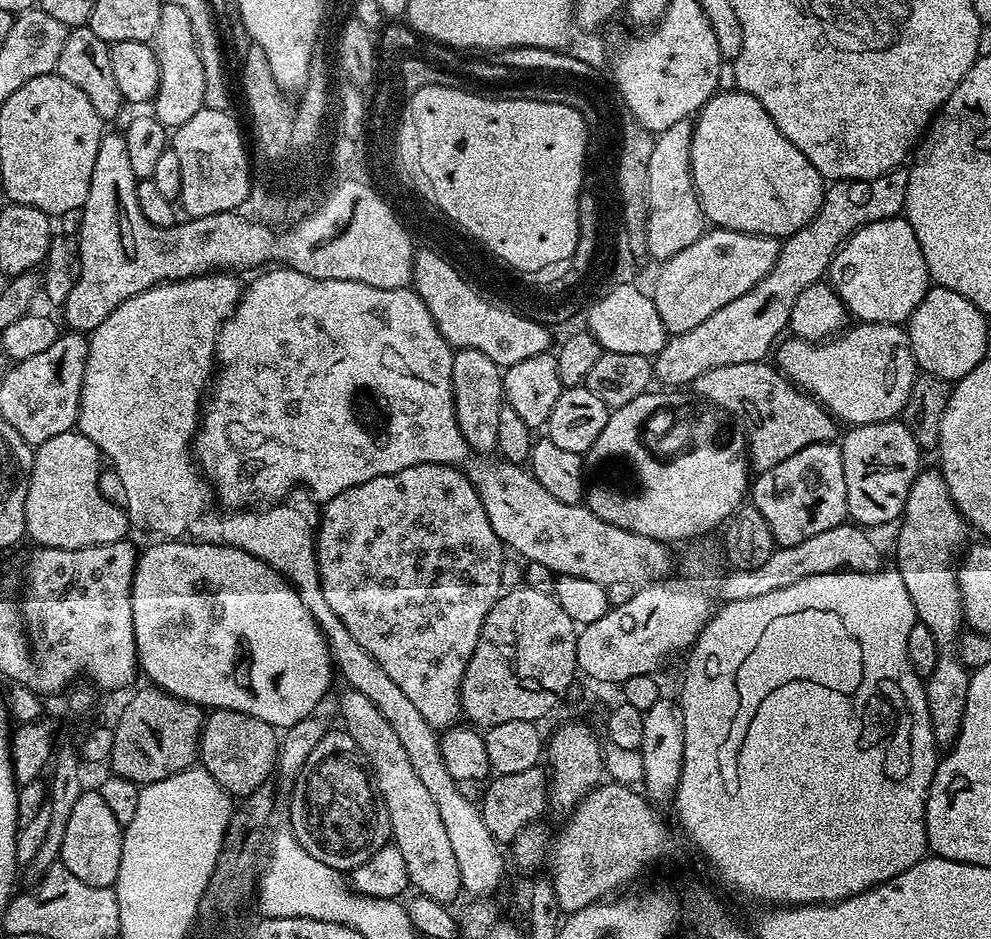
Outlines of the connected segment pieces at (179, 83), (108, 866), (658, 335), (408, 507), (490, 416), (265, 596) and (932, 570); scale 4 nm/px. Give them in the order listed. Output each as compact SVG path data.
M171 2L161 5L154 47L160 67L154 115L162 121L165 128L175 130L190 122L190 118L194 118L194 114L198 114L198 110L205 107L206 94L206 74L202 70L202 58L194 42L194 26L190 26L190 18L182 11L182 6L174 6Z
M98 790L81 791L78 802L74 802L70 822L66 822L66 838L62 838L59 863L63 864L66 870L70 870L74 878L82 878L86 886L113 887L122 862L123 841L124 828L118 818L114 818L110 806L106 806L102 794Z
M636 284L631 288L622 286L616 292L611 291L610 294L606 295L606 298L594 301L587 309L587 331L591 332L594 339L600 343L603 351L617 352L618 354L642 354L652 358L662 350L662 346L667 342L670 333L665 328L662 318L658 318L658 310L654 306L651 295L645 289L643 292L641 288Z
M419 464L406 470L398 470L394 474L386 474L378 478L370 478L370 482L362 482L362 486L350 486L342 494L330 498L324 505L324 513L320 516L320 524L315 529L316 561L318 574L322 582L322 594L326 594L326 602L338 618L342 618L342 626L354 634L354 642L365 648L390 674L390 678L406 693L406 698L414 702L414 707L422 713L422 718L430 722L437 730L447 730L461 719L460 687L466 674L466 666L474 654L480 641L480 631L486 622L486 614L495 606L502 595L500 579L504 576L504 555L506 549L500 543L498 534L494 534L494 526L490 526L490 518L486 518L486 510L480 501L476 488L468 481L467 475L459 467L450 464Z
M461 348L453 355L452 397L456 421L458 430L462 430L462 438L466 438L473 453L488 454L495 449L498 438L498 414L502 407L503 395L502 369L494 362L490 362L490 358L482 354L482 350Z
M168 538L156 543L160 544L152 544L145 552L143 549L139 553L132 583L132 609L139 671L143 675L145 672L155 687L191 704L198 704L205 710L238 710L242 714L262 718L262 722L272 725L277 730L287 730L290 726L309 719L317 711L320 700L329 695L328 687L332 684L332 676L334 680L334 665L328 649L328 639L316 625L316 619L310 614L310 610L306 610L306 602L302 602L296 589L266 562L262 562L254 554L246 554L246 550L238 550L225 544L185 542L180 538Z
M922 470L916 475L916 481L908 491L904 514L900 517L896 530L895 571L900 572L902 582L906 582L906 594L910 594L910 602L914 602L917 621L924 624L930 630L930 634L934 634L934 642L938 642L940 651L938 662L934 666L934 674L930 674L924 680L926 706L930 706L934 738L937 745L951 746L956 743L962 718L966 714L966 694L970 675L969 669L964 667L956 652L964 624L958 557L969 543L970 525L952 501L950 490L939 471Z

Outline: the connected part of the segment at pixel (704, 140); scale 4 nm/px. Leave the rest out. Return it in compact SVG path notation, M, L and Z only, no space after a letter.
M739 90L724 91L717 91L716 95L711 96L704 103L704 107L695 117L692 130L692 181L696 187L696 196L700 200L707 223L718 228L728 228L731 232L751 232L754 236L774 236L777 238L793 236L795 232L802 230L802 226L809 224L820 213L826 187L825 177L821 176L820 171L808 161L806 154L802 154L802 150L798 150L798 146L794 146L788 141L780 133L778 126L774 126L774 122L766 114L762 102L758 102L758 98Z

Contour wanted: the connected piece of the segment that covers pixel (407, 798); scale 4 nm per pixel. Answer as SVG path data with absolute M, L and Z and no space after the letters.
M344 690L338 696L338 716L344 719L343 731L348 732L354 742L358 742L358 750L364 755L376 791L386 806L392 840L398 850L402 850L409 885L416 888L415 891L421 896L429 896L440 904L451 905L452 899L462 892L458 861L454 858L450 841L446 839L446 829L442 827L442 814L438 814L438 805L434 798L430 798L430 790L426 790L418 774L414 774L414 766L398 734L394 734L394 726L382 718L378 706L374 706L366 694L355 690Z

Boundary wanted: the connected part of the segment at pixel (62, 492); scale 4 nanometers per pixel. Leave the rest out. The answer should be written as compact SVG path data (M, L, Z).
M79 430L58 434L54 438L49 438L47 442L35 445L32 454L32 473L28 476L28 489L26 490L26 536L29 541L33 540L33 545L58 550L78 550L86 546L106 546L106 542L118 542L129 535L130 525L127 512L117 501L115 504L114 501L107 500L103 490L100 489L100 464L102 465L102 457L98 446L94 446L94 442L90 442L90 438L86 438L86 434L82 434Z

